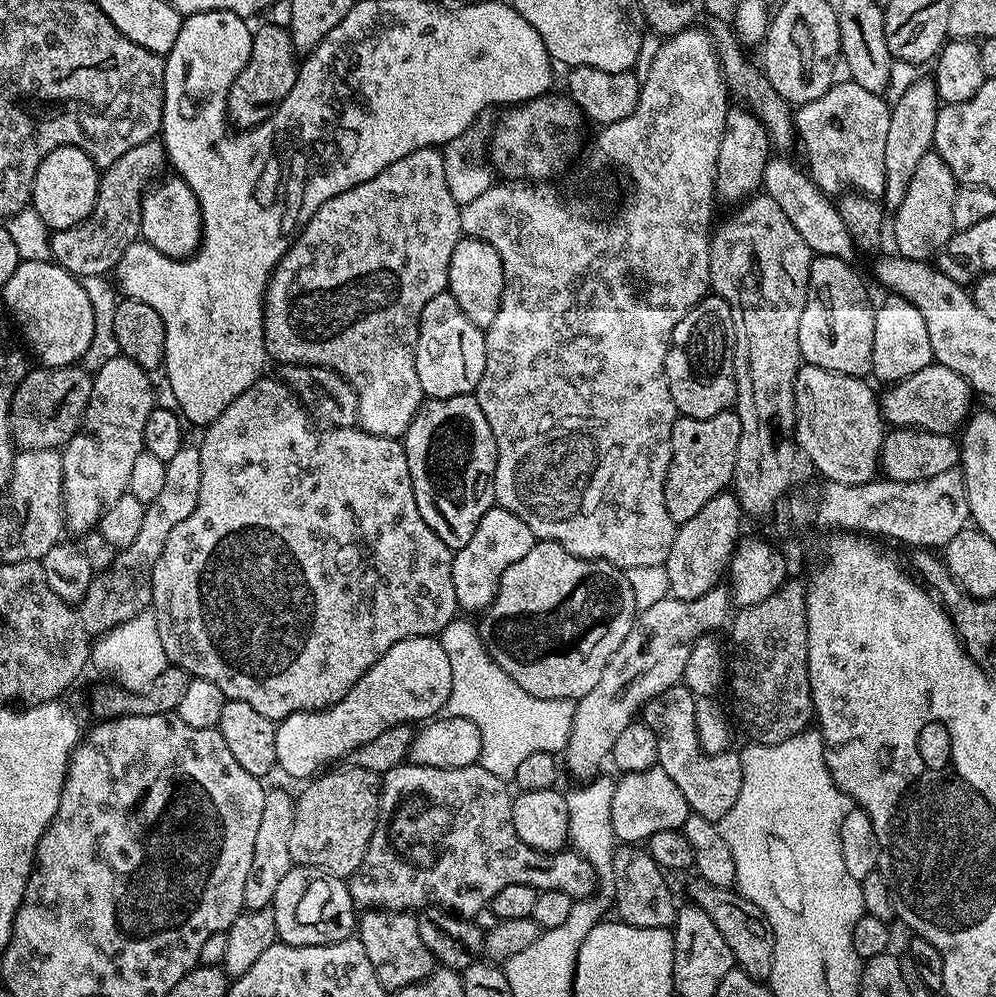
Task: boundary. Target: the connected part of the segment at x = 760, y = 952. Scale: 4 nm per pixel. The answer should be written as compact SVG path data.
M699 878L693 881L688 888L692 895L689 896L691 903L710 914L714 926L718 926L718 934L722 934L722 938L726 938L726 946L730 946L733 961L755 980L767 981L774 962L774 934L762 910L732 888L719 888Z

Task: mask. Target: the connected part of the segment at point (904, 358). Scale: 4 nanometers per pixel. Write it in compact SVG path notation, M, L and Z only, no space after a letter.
M888 294L885 300L878 304L874 318L874 350L872 351L873 377L885 380L885 385L897 384L900 380L910 378L910 374L918 374L927 364L933 363L930 337L926 330L926 321L917 306L906 298Z

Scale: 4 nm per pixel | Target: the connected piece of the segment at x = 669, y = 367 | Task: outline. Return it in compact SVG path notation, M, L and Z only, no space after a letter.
M715 294L699 300L688 311L686 318L674 326L666 354L666 382L679 415L714 418L714 414L722 414L735 405L736 379L732 361L732 347L735 344L734 318L730 314L730 306Z

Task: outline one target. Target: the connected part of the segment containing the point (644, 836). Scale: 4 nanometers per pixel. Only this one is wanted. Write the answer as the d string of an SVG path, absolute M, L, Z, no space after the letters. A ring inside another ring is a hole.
M658 766L650 770L623 773L615 781L613 798L614 834L617 841L626 844L647 842L662 830L683 829L686 818L690 815L686 798L682 798L682 790L678 790L678 786L674 786L674 778L670 778L670 774Z

